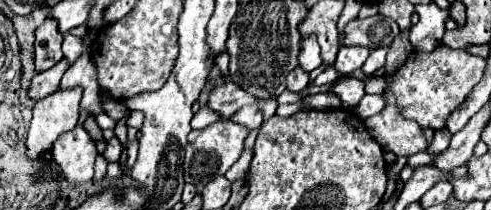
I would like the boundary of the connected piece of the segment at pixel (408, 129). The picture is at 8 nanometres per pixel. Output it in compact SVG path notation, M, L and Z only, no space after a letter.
M388 87L384 91L384 97L388 101L388 107L380 115L374 115L364 121L364 125L368 127L368 133L384 147L384 151L390 151L398 157L400 155L408 157L418 151L426 151L428 143L424 139L420 125L416 125L416 121L404 119L398 113L394 95L390 93Z

